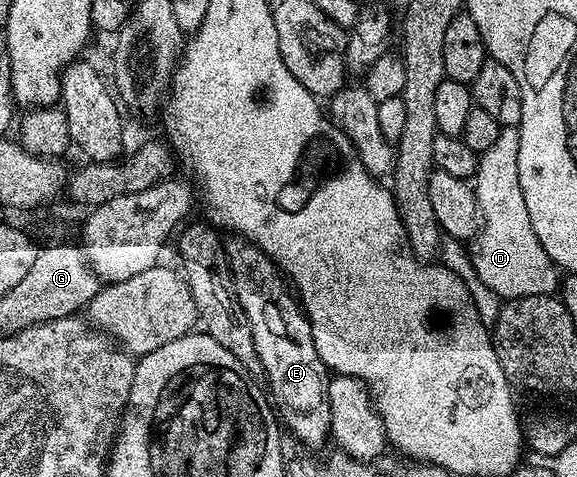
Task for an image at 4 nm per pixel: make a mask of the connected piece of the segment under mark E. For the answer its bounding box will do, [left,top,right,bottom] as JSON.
[224,235,332,449]

